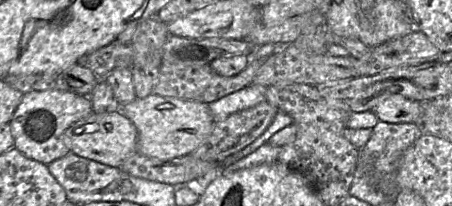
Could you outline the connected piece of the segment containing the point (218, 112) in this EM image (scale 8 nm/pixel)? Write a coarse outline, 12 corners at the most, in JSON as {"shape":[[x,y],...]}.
{"shape":[[251,83],[208,105],[216,121],[267,101],[267,88]]}

